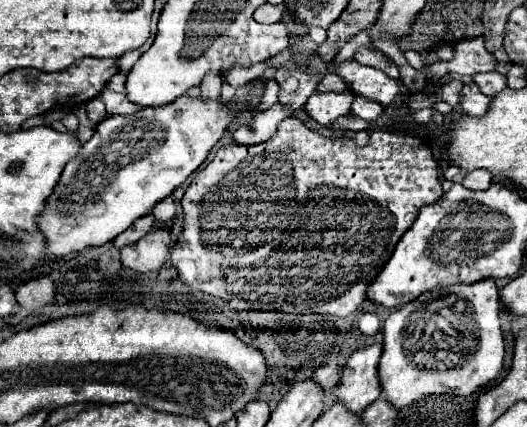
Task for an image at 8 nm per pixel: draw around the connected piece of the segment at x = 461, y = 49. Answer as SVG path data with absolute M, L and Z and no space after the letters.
M471 38L463 40L457 44L453 50L453 58L449 61L437 61L431 65L426 65L426 70L432 74L432 79L437 80L445 74L477 74L477 72L491 72L495 70L497 60L493 58L491 52L485 50L481 38Z

